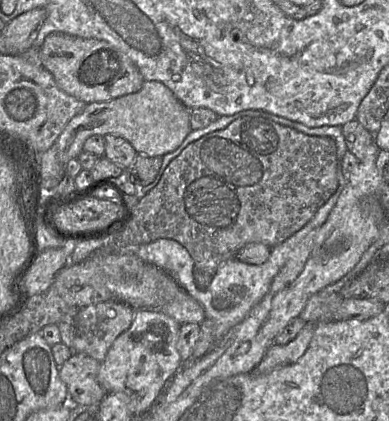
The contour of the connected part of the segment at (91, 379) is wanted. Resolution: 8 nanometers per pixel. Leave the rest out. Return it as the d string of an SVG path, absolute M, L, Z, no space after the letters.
M73 352L59 368L60 378L67 387L71 404L100 405L107 394L97 379L100 364L88 355Z

